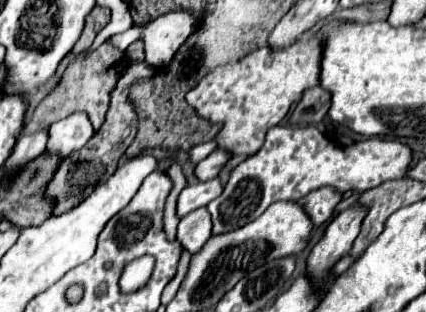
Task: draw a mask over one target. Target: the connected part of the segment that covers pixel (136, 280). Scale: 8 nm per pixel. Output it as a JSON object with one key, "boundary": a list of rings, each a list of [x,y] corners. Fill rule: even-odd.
{"boundary":[[[142,256],[138,260],[132,260],[120,278],[120,288],[122,292],[134,292],[136,288],[142,288],[148,282],[148,276],[152,274],[154,260],[152,256]]]}

